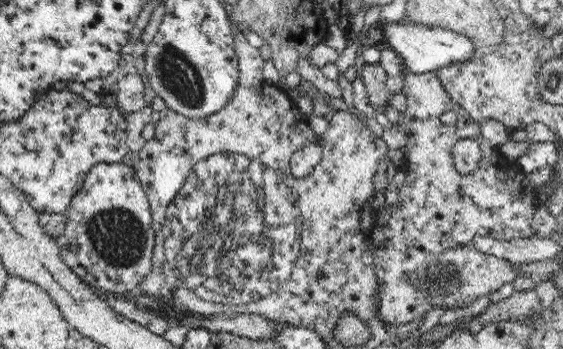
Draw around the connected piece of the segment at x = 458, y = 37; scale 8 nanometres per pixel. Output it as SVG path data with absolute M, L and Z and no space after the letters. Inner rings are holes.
M380 18L377 28L384 39L384 45L394 51L402 61L406 74L422 75L428 72L438 72L446 66L472 60L476 47L470 39L458 32L443 28L429 28L414 23L401 21L387 21Z

